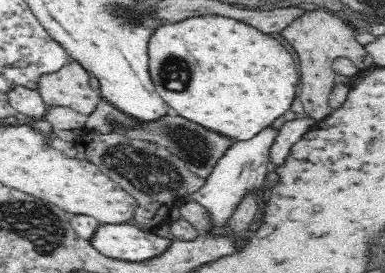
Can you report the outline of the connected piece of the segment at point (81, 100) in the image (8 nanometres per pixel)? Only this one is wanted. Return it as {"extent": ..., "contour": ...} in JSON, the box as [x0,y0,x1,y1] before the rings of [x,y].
{"extent":[36,55,102,115],"contour":[[[70,55],[60,69],[38,75],[36,91],[44,99],[46,107],[72,107],[90,115],[102,101],[102,95],[88,85],[90,77],[92,73]]]}

